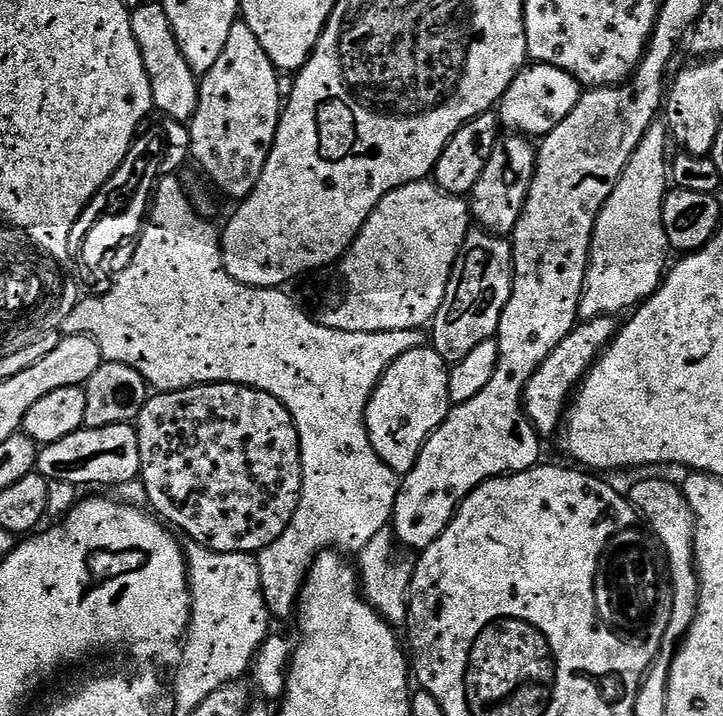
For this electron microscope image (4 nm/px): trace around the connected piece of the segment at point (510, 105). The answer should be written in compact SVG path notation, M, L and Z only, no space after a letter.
M529 63L517 72L514 82L498 105L498 119L505 129L529 138L543 138L574 110L580 101L582 85L566 70L558 70L549 64Z

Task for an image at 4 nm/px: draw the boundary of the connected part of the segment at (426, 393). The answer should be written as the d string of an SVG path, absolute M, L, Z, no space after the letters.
M431 348L406 350L402 358L395 360L382 374L370 402L366 406L364 421L370 438L370 446L390 470L406 474L418 462L424 443L436 427L448 417L452 399L448 385L449 365Z

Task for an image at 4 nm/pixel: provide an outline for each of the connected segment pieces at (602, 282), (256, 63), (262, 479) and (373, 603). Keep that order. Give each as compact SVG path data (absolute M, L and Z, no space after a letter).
M667 123L652 124L650 130L642 134L642 142L638 142L638 150L630 154L630 162L626 162L622 178L618 178L618 186L614 186L614 194L606 198L598 214L592 231L592 255L580 299L581 321L599 316L619 317L619 312L635 309L661 286L670 255L666 226L662 222L664 200L670 191L668 144Z
M238 22L230 26L230 38L226 38L226 46L222 46L218 62L214 62L214 66L210 66L210 70L203 73L199 81L200 100L190 121L190 156L193 161L197 160L201 170L234 200L244 199L251 194L254 186L258 186L258 178L262 178L266 158L270 158L282 111L279 78L281 79L278 69L270 62L266 50L262 50L262 42L254 38L254 30L250 30L250 26L243 22Z
M199 384L177 392L156 392L149 395L148 401L142 406L134 427L138 434L138 450L140 451L138 480L145 486L148 495L147 503L161 521L167 522L173 529L181 528L189 541L208 547L212 551L258 554L266 546L270 546L270 542L279 538L282 530L286 530L286 526L290 526L302 490L300 435L286 406L282 406L278 398L257 388L247 388L241 384Z
M391 527L378 530L378 534L374 534L374 538L370 538L358 554L360 591L364 601L397 630L408 623L408 595L412 589L412 575L416 573L416 560L407 555L411 556L397 540Z

